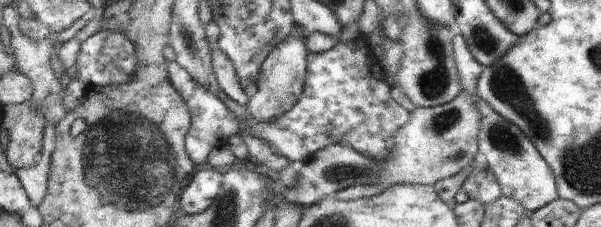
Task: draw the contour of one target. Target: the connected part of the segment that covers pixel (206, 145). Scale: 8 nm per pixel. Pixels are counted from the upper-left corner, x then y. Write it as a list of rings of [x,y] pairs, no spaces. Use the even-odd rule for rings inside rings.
[[[175,60],[167,64],[167,71],[169,81],[182,95],[191,116],[191,125],[185,136],[186,152],[192,159],[192,162],[205,166],[213,148],[225,146],[228,136],[232,133],[240,134],[240,122],[238,122],[240,119],[216,97],[216,93],[213,90],[209,91],[200,86]]]

